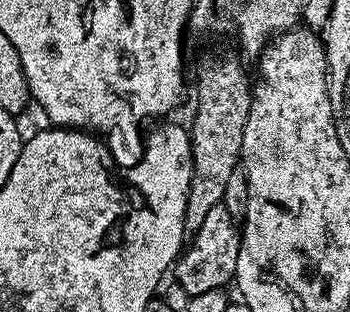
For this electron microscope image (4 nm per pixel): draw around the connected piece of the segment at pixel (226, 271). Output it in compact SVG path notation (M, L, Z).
M222 204L210 209L201 227L190 235L185 249L175 259L173 278L179 281L179 286L184 290L184 295L213 292L230 287L235 280L237 272L237 256L243 247L240 223L229 214L229 208Z

